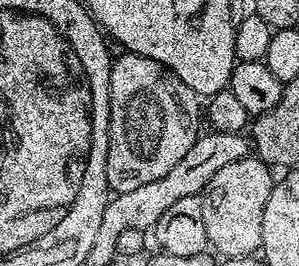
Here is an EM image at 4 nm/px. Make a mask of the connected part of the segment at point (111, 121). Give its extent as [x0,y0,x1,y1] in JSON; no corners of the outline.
[106,53,202,193]

